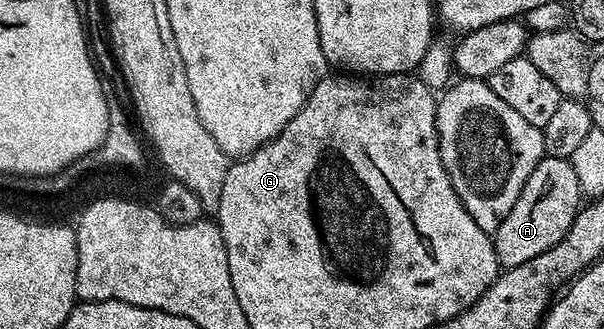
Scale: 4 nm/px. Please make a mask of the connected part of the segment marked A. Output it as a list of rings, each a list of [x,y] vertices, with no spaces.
[[[542,158],[532,169],[532,177],[524,181],[516,205],[512,205],[508,217],[492,233],[499,264],[503,268],[524,265],[524,261],[532,261],[532,257],[540,257],[540,253],[552,249],[566,236],[583,203],[580,181],[571,160]]]

